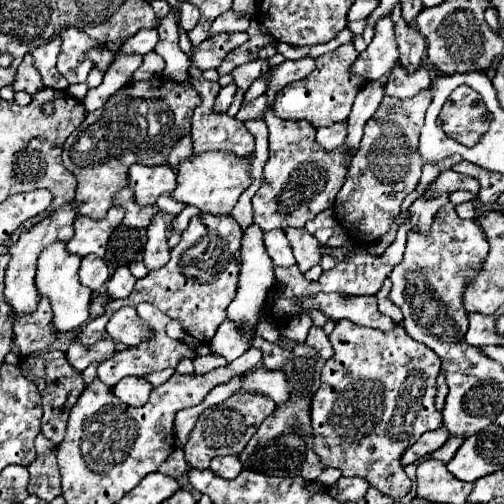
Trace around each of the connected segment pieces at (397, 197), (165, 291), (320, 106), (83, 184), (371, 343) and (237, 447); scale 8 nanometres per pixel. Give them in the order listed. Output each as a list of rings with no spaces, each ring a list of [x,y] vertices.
[[[424,88],[406,100],[384,96],[374,116],[366,122],[358,154],[352,158],[346,182],[334,202],[336,220],[354,244],[366,246],[382,238],[400,216],[404,198],[416,190],[424,166],[418,152],[418,136],[430,98],[432,88]]]
[[[230,214],[194,216],[188,228],[184,230],[178,246],[170,250],[170,262],[158,270],[148,272],[146,278],[138,280],[132,294],[126,300],[110,300],[104,306],[104,314],[90,320],[88,326],[82,328],[78,340],[84,344],[94,344],[98,338],[106,334],[104,326],[118,308],[138,306],[142,302],[148,302],[154,304],[164,314],[168,314],[170,318],[178,318],[184,330],[190,332],[202,344],[210,342],[218,326],[224,322],[226,306],[234,300],[234,294],[238,290],[240,236],[242,236],[242,228]]]
[[[344,44],[336,48],[334,52],[328,52],[320,58],[316,58],[316,68],[302,80],[292,82],[284,86],[274,96],[274,114],[284,120],[308,120],[314,128],[320,126],[332,126],[336,122],[344,122],[350,114],[350,106],[354,102],[354,94],[358,94],[360,86],[364,84],[362,78],[356,78],[348,74],[352,62],[356,60],[358,52],[354,50],[354,44]]]
[[[152,78],[146,82],[136,82],[128,84],[126,88],[118,90],[118,94],[110,96],[106,106],[102,110],[86,114],[84,122],[66,138],[64,148],[62,148],[62,162],[64,166],[74,174],[78,180],[76,186],[76,198],[72,202],[80,204],[76,206],[76,216],[88,216],[92,220],[100,220],[106,210],[112,206],[110,198],[112,194],[126,186],[126,170],[132,164],[144,164],[144,166],[160,166],[166,164],[168,154],[172,148],[178,144],[182,136],[190,132],[190,122],[192,122],[192,112],[194,108],[202,102],[202,96],[194,90],[192,82],[170,82],[166,78]]]
[[[340,320],[328,338],[334,356],[322,368],[322,384],[310,402],[314,452],[320,456],[322,466],[338,468],[342,476],[360,476],[382,494],[402,498],[410,490],[410,478],[400,464],[402,450],[414,444],[420,434],[442,426],[440,412],[434,406],[434,378],[440,372],[440,358],[428,346],[414,342],[404,330],[382,334],[380,330]]]
[[[240,390],[240,392],[232,394],[228,400],[224,400],[222,404],[204,410],[196,420],[186,446],[182,448],[186,462],[192,468],[202,470],[202,468],[208,468],[208,464],[214,456],[240,454],[244,450],[244,446],[248,444],[248,440],[256,434],[262,420],[268,418],[274,412],[274,408],[276,408],[276,402],[272,398]]]

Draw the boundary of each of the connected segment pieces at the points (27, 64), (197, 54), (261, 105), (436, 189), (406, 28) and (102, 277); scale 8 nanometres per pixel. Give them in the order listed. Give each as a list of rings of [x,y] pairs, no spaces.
[[[26,54],[22,64],[18,66],[18,72],[14,78],[14,90],[26,90],[28,94],[36,94],[42,88],[44,84],[42,84],[40,74],[34,70],[34,60],[30,54]]]
[[[242,32],[242,34],[216,34],[214,38],[208,38],[204,40],[202,44],[198,46],[192,46],[192,58],[190,58],[190,64],[194,68],[200,68],[200,70],[208,70],[208,68],[218,68],[224,60],[224,56],[240,46],[242,42],[248,40],[248,34]]]
[[[262,94],[250,102],[244,102],[242,108],[238,110],[236,118],[246,122],[248,118],[264,118],[264,112],[266,112],[266,106],[268,106],[268,94]]]
[[[446,170],[446,172],[440,172],[440,176],[428,184],[428,188],[422,192],[420,198],[436,198],[436,196],[442,196],[442,194],[452,194],[456,190],[470,190],[470,192],[478,192],[478,182],[466,174],[458,174],[454,170]]]
[[[394,6],[392,20],[394,20],[396,42],[400,48],[400,64],[406,66],[406,70],[416,70],[426,50],[424,36],[412,24],[406,24],[406,20],[400,16],[400,6]]]
[[[84,256],[78,274],[80,274],[80,282],[86,288],[90,288],[94,294],[104,288],[104,284],[108,282],[108,276],[110,276],[106,262],[98,256]]]

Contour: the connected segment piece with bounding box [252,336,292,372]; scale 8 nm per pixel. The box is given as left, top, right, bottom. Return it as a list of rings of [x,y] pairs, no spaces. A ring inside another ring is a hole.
[[[254,336],[252,346],[258,348],[258,350],[262,350],[262,364],[268,370],[272,370],[272,372],[284,370],[284,364],[292,358],[292,352],[288,348],[282,348],[280,344],[270,344],[270,342],[266,342],[260,336]]]

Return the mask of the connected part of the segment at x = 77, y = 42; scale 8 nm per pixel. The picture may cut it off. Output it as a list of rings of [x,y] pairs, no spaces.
[[[68,26],[60,32],[62,38],[62,50],[58,56],[58,72],[70,82],[86,82],[88,72],[94,68],[90,66],[90,60],[84,56],[84,50],[90,46],[98,46],[86,32]]]

